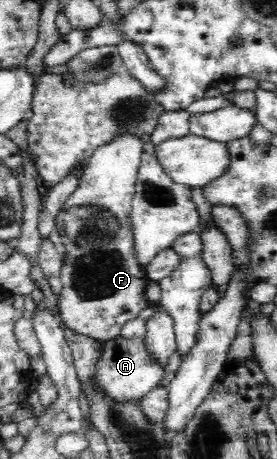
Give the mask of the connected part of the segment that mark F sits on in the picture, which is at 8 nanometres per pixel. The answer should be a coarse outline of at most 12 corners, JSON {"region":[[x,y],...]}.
{"region":[[140,136],[96,147],[56,219],[61,323],[102,342],[149,306],[130,218]]}

